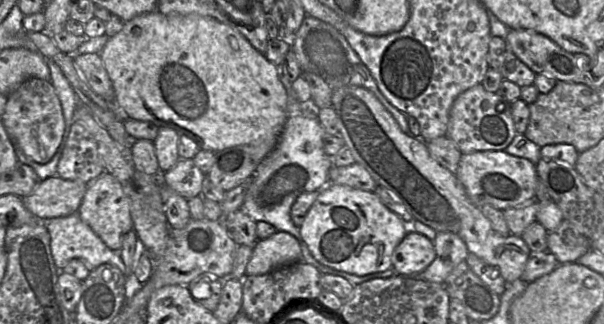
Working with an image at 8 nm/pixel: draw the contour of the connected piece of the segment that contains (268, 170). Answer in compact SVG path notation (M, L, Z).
M297 97L293 103L288 99L288 119L284 125L277 146L257 166L247 182L247 192L241 210L255 222L264 221L273 225L278 231L294 236L302 251L302 261L316 267L322 274L340 276L347 279L353 286L363 282L390 278L399 275L394 268L365 276L357 276L339 271L318 262L311 254L307 244L300 235L300 228L291 220L291 207L296 199L305 192L320 191L329 183L329 171L333 166L332 158L324 152L326 132L320 124L317 110L310 99L301 103Z

